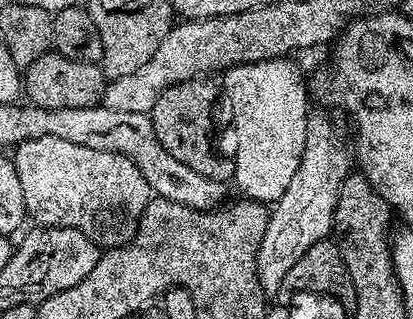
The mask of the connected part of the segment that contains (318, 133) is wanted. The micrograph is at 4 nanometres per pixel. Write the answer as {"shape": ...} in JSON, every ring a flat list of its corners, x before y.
{"shape":[[314,115,309,131,305,134,305,149,299,158,299,170,295,170,295,178,291,178,291,186,283,190,283,194,272,205,269,221,263,230,263,236,257,247,257,263,255,265,256,283,260,284,262,293,269,294,285,283,287,270,315,246,315,242,326,239,332,233,335,206,339,198,339,190,343,186,345,177,350,175,349,160,351,164,351,144,345,141,345,132,333,120,325,116]]}

